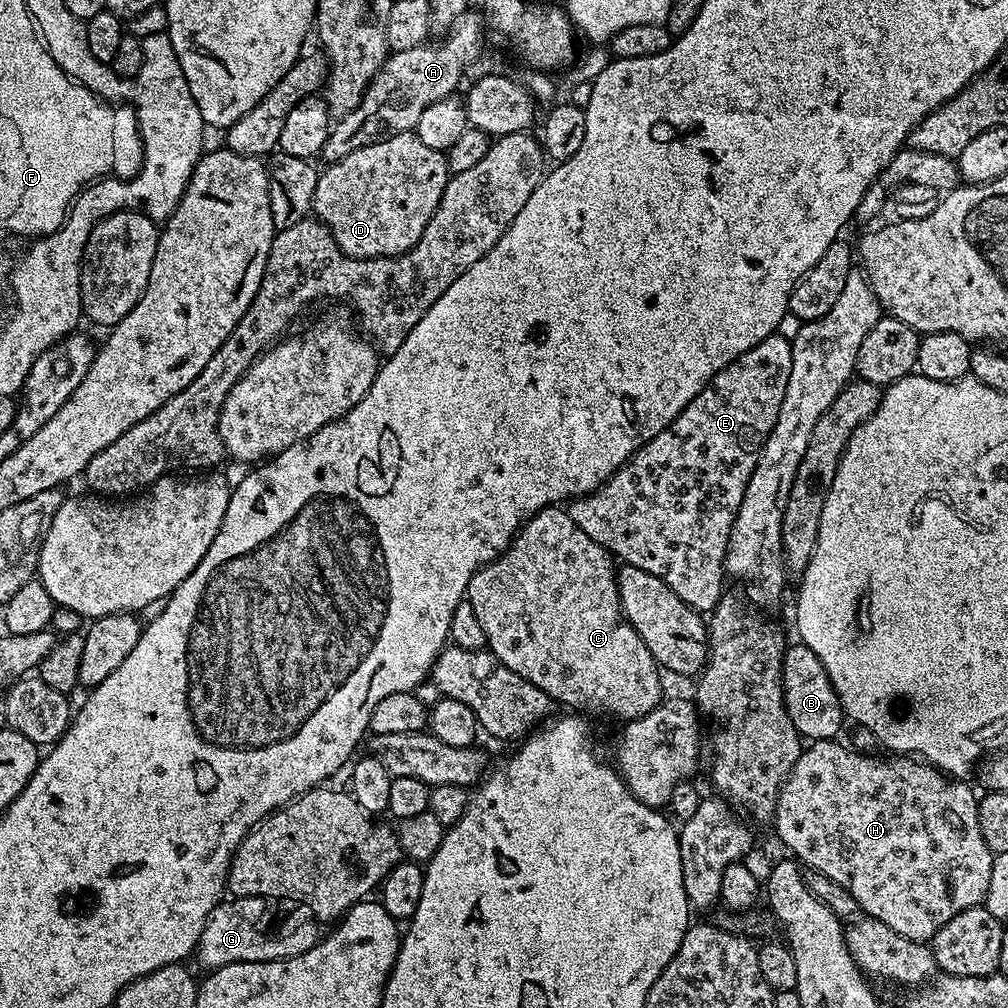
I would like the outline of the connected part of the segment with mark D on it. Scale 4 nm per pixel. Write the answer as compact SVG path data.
M415 131L411 132L393 132L379 140L375 144L367 144L358 150L354 150L350 154L346 154L346 158L329 163L328 169L323 169L318 178L318 186L314 186L314 202L312 203L312 212L315 219L324 224L330 230L330 234L335 238L336 245L340 250L350 257L358 257L360 259L372 259L374 257L384 256L400 256L404 252L408 252L413 248L420 238L422 238L422 230L426 230L426 226L430 222L430 218L434 214L434 210L438 210L438 202L442 198L442 194L446 190L450 173L448 170L448 157L445 153L438 150L430 150L430 146L426 146L426 142L422 142L422 138L416 136Z

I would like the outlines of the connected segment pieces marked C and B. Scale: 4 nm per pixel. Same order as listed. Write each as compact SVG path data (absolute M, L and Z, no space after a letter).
M553 506L544 508L540 512L534 513L529 520L525 520L508 549L497 560L492 560L483 568L478 569L468 583L466 603L474 606L474 615L478 617L478 623L482 625L482 634L486 634L487 651L495 654L507 668L514 670L514 674L518 674L522 678L526 678L526 682L538 686L538 690L545 692L557 705L565 704L568 707L565 709L575 710L580 714L593 712L596 716L617 716L620 722L637 720L639 716L646 715L662 702L662 695L660 696L662 669L650 654L650 650L646 650L646 642L642 642L640 635L624 619L624 614L620 610L620 595L616 589L617 571L618 568L614 563L612 553L607 552L602 546L598 546L598 542L594 542L594 538L590 538L585 532L578 530L578 526L574 526L574 518L570 518L563 507Z
M801 643L789 645L783 658L783 700L787 716L799 735L806 740L833 739L842 728L839 696L833 690L825 668L812 650Z

